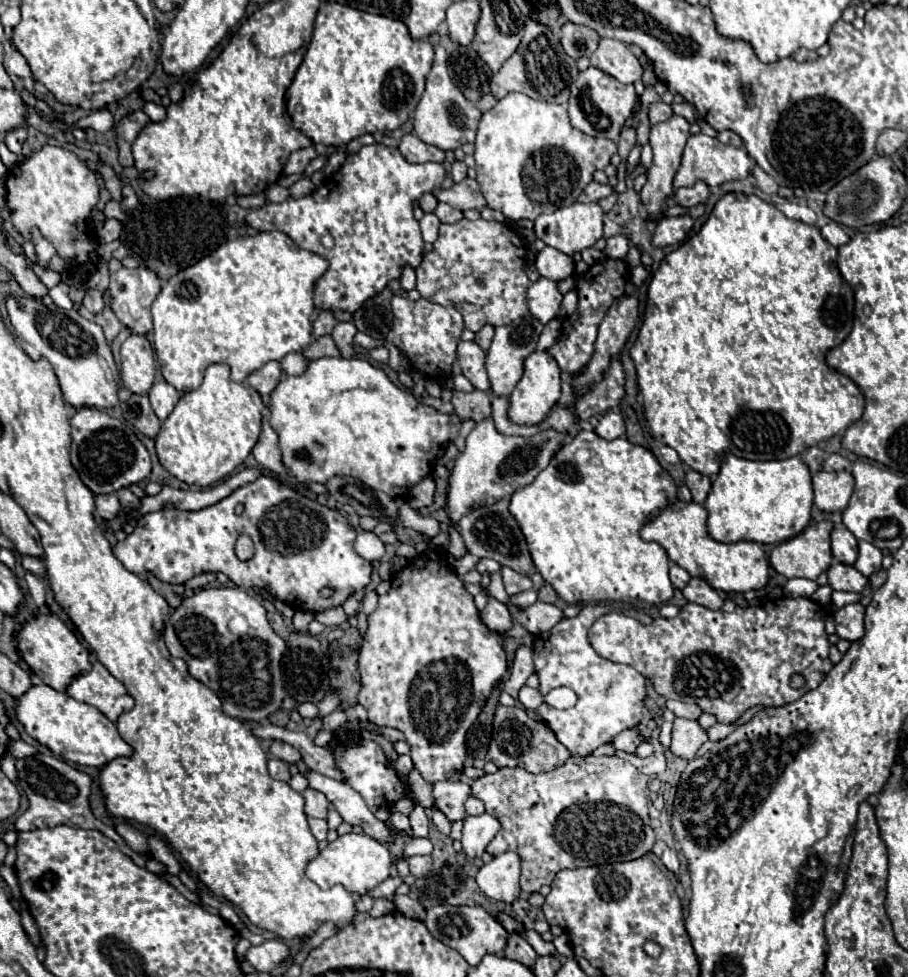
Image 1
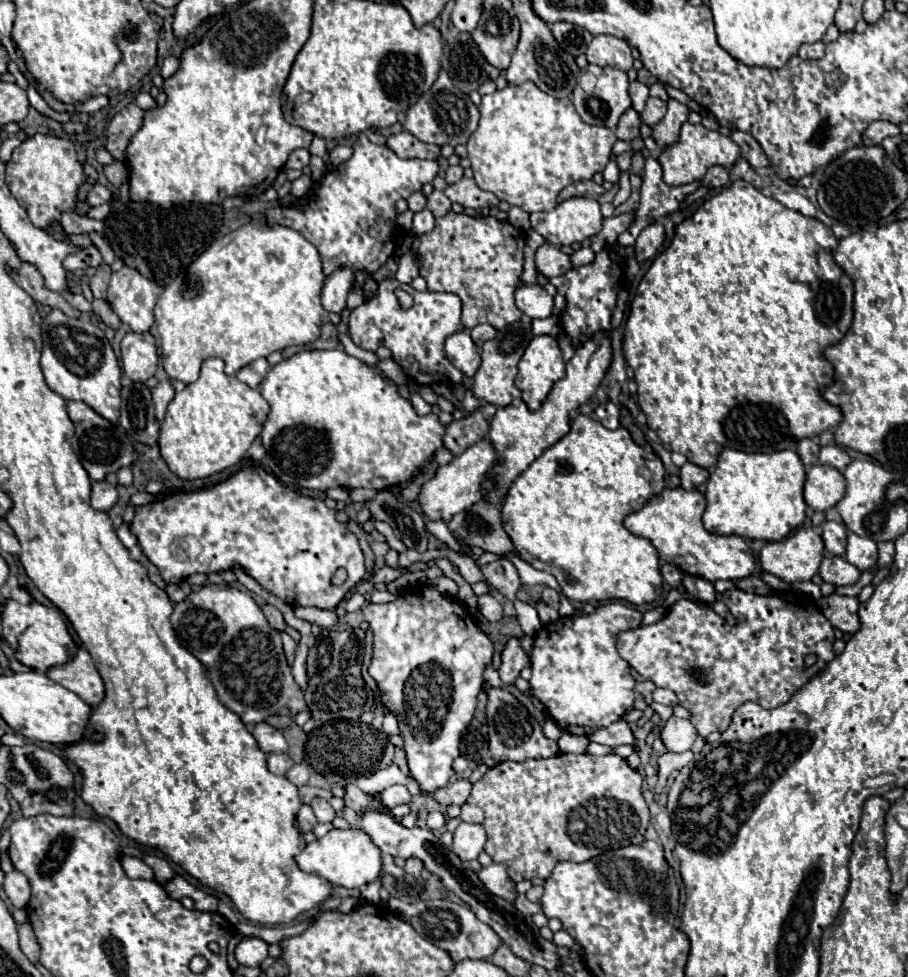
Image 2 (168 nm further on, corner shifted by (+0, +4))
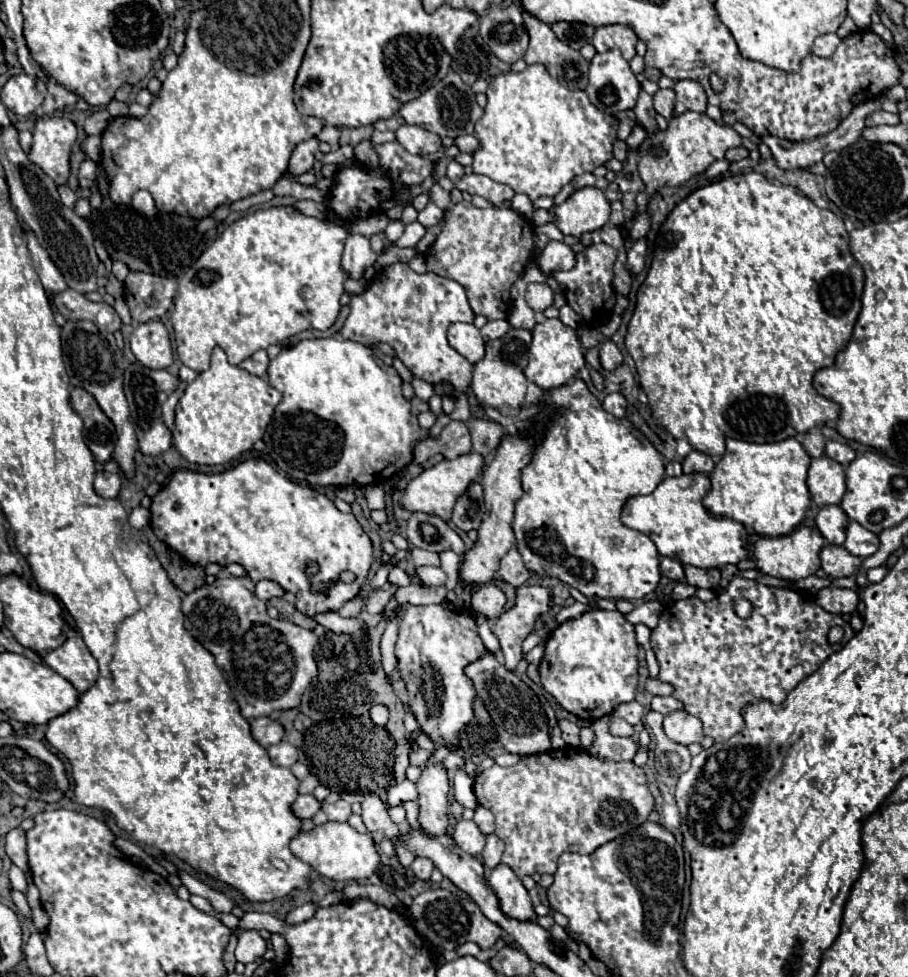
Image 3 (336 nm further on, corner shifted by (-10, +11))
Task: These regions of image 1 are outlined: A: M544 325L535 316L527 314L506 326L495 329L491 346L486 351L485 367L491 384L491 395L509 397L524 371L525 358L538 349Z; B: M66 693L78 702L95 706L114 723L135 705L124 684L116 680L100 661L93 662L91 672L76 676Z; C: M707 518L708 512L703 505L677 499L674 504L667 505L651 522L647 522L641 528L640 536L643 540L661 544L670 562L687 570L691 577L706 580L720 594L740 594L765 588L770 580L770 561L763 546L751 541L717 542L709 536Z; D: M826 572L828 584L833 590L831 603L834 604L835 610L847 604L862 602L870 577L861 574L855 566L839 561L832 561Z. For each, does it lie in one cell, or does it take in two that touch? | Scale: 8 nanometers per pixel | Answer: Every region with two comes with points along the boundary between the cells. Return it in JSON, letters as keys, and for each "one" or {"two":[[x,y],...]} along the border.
{"A":"one","B":"one","C":"one","D":{"two":[[833,591],[841,589],[843,591],[859,591],[863,593]]}}

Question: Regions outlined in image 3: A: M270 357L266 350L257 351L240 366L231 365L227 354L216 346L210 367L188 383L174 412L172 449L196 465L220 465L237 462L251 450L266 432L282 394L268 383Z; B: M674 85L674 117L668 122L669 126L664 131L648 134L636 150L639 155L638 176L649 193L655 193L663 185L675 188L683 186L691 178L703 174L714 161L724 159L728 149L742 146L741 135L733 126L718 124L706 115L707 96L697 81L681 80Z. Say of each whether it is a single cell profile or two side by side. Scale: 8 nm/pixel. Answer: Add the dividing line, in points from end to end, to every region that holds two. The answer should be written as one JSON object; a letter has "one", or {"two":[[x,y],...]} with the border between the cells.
{"A":{"two":[[240,366],[248,372],[267,380]]},"B":{"two":[[704,113],[687,110],[674,116]]}}

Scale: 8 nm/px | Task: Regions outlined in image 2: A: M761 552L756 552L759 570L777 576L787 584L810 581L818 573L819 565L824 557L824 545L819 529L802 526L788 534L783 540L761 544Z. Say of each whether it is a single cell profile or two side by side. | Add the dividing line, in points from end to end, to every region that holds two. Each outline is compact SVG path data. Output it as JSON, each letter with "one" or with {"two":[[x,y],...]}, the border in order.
{"A":"one"}

